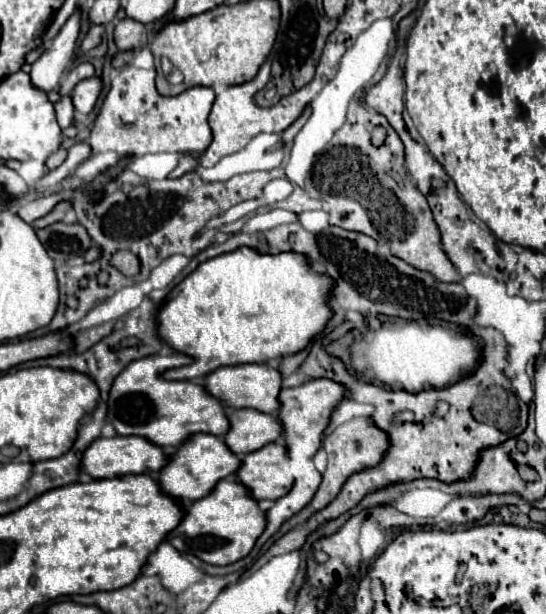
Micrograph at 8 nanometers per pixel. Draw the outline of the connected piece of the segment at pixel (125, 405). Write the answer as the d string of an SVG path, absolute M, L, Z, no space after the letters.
M184 354L170 356L146 356L130 362L114 380L108 396L106 420L116 428L120 436L142 436L156 446L180 446L190 434L214 434L222 438L228 432L228 418L224 416L222 404L210 396L204 386L192 382L170 382L160 374L168 368L190 364L192 360Z

